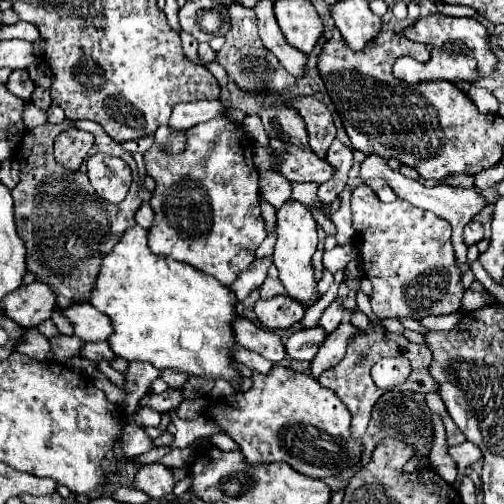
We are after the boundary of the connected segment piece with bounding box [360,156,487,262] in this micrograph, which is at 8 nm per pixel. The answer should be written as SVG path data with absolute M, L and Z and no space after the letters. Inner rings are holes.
M367 156L360 169L360 177L364 182L373 178L383 178L385 182L391 182L391 188L393 188L393 192L399 198L403 198L403 200L407 200L407 202L423 208L423 210L429 210L429 212L437 214L439 218L445 218L453 226L453 248L455 248L457 258L461 262L467 262L467 246L463 244L463 226L469 224L473 220L473 216L481 212L483 206L487 206L483 196L479 196L475 190L455 188L455 186L447 186L447 184L433 184L433 186L429 186L429 184L421 184L417 180L405 178L401 172L391 170L387 166L387 162L383 158L379 158L379 156Z

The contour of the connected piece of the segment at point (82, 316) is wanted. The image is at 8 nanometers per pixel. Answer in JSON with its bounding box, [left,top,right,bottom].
[63,304,113,342]

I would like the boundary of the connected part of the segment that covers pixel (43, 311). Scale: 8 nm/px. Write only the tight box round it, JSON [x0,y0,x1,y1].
[1,282,55,328]

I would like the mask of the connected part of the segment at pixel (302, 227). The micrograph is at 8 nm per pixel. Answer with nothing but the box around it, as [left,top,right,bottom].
[275,200,321,308]

